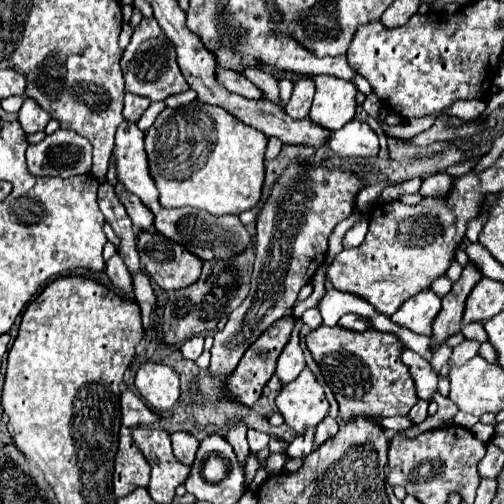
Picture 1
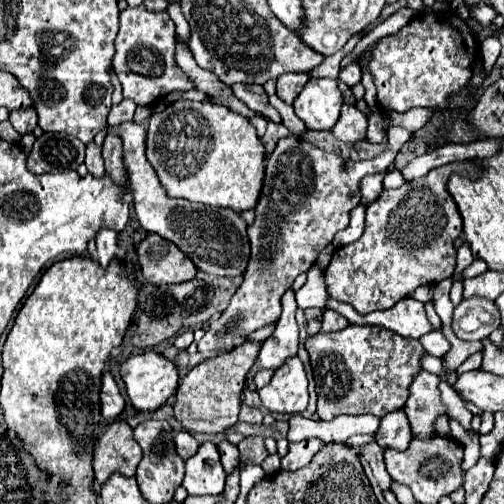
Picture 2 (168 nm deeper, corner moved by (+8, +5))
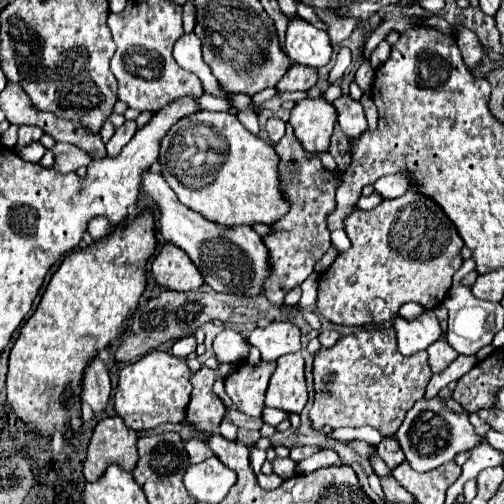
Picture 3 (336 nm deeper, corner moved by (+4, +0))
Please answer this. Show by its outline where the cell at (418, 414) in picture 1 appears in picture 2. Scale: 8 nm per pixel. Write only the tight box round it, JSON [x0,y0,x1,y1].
[376,409,412,451]

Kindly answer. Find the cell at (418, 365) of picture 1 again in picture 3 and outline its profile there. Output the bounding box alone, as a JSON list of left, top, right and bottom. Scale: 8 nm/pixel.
[396,396,486,472]

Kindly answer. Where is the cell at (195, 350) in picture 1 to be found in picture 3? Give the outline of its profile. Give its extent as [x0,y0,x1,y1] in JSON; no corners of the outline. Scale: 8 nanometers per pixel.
[172,336,196,358]

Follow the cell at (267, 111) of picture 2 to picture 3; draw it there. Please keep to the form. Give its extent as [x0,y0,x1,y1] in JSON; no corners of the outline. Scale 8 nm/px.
[266,118,286,144]

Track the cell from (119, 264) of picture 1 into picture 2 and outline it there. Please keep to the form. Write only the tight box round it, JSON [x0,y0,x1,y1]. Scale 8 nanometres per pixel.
[96,229,118,267]

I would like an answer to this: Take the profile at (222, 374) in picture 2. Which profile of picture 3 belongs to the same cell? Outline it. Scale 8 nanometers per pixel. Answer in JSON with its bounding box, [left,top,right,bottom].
[186,364,236,432]

